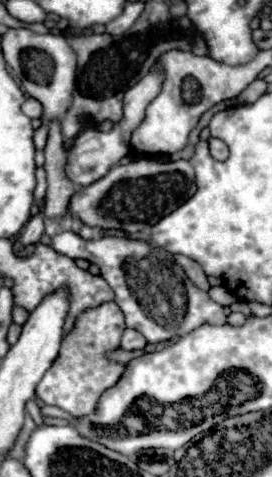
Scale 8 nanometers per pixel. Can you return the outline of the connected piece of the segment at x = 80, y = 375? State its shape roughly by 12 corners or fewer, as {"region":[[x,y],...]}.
{"region":[[115,302],[83,312],[37,384],[43,404],[93,412],[123,374],[105,352],[125,330]]}

